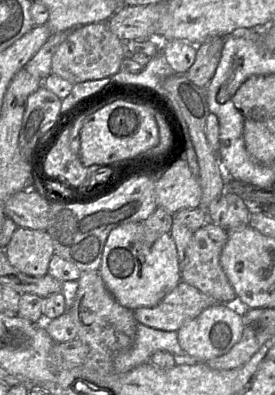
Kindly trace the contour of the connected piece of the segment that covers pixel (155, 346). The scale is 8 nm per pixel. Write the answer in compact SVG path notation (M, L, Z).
M138 323L135 344L115 360L114 372L126 373L141 364L150 362L151 356L157 351L166 351L173 356L185 356L176 331L157 330Z

